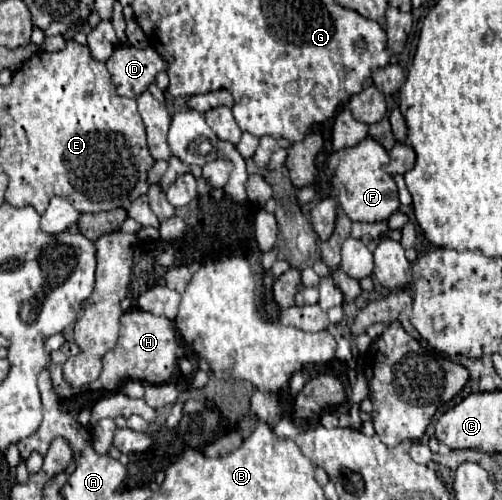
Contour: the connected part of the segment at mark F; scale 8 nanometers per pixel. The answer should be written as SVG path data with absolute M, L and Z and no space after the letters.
M369 135L353 147L331 153L327 161L329 181L337 191L337 201L341 209L349 215L351 221L363 221L363 223L385 221L391 217L391 213L399 209L397 185L393 177L385 171L387 163L389 163L389 153L381 147L381 143L377 143Z

